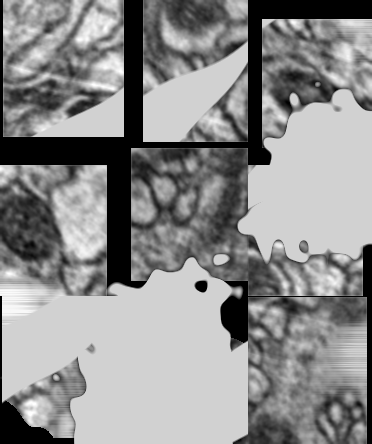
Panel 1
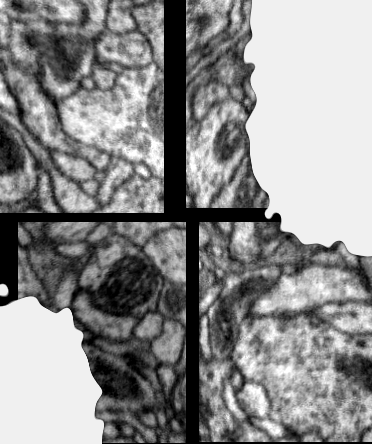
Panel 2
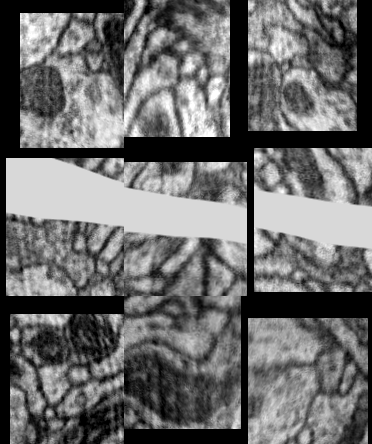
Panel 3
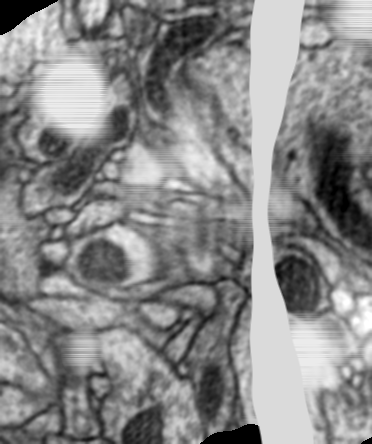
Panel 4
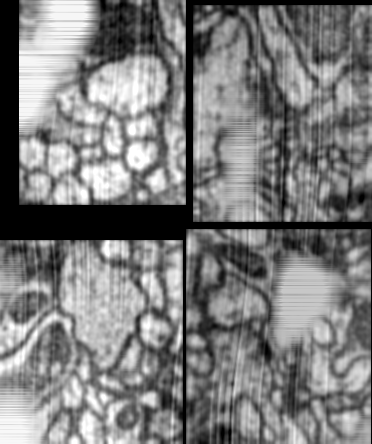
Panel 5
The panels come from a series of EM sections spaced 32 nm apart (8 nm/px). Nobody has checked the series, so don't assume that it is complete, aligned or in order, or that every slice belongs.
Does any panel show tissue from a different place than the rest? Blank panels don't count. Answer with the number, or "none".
5

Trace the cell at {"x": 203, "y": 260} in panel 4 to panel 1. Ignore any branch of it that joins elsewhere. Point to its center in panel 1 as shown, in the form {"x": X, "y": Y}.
{"x": 239, "y": 3}

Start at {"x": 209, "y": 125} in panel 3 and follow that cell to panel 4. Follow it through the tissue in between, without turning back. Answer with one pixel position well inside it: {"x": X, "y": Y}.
{"x": 99, "y": 212}

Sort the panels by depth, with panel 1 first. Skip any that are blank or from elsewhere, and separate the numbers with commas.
1, 4, 2, 3

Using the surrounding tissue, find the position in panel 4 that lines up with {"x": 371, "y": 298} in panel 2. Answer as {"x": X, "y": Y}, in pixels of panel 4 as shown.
{"x": 241, "y": 192}

